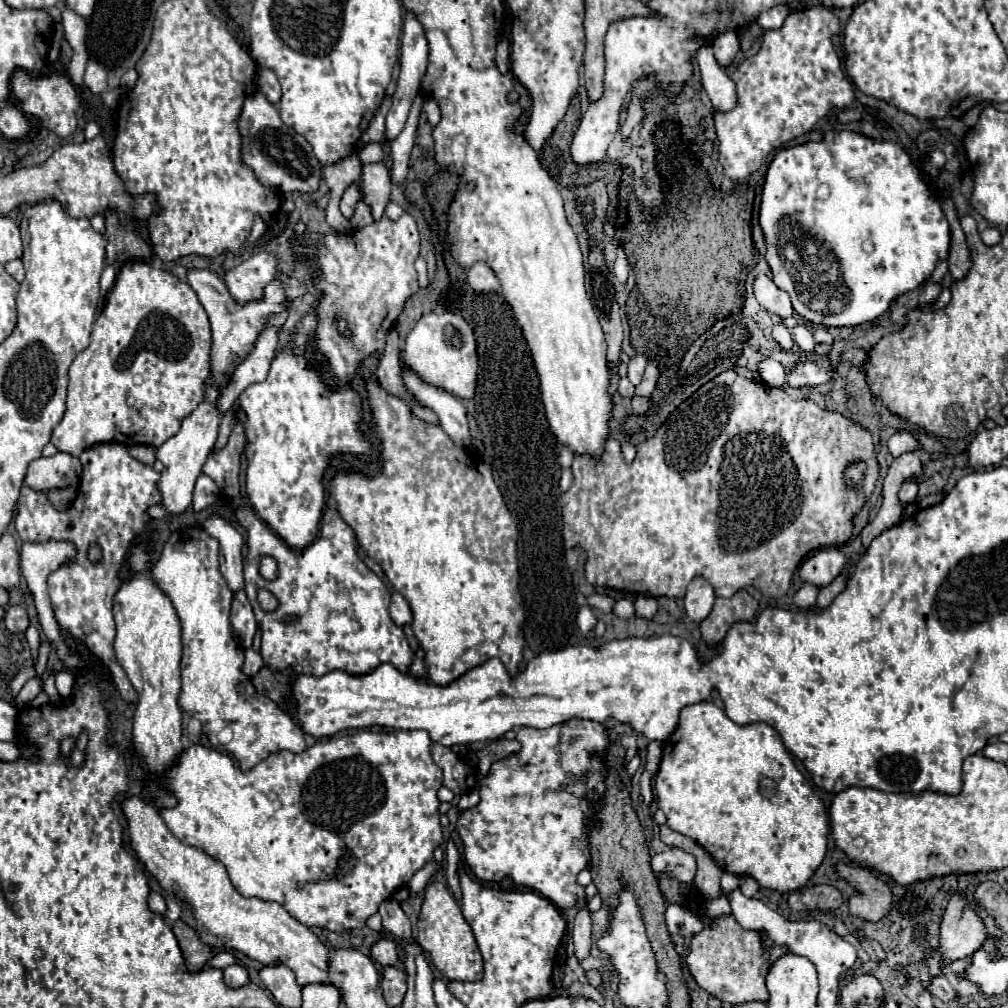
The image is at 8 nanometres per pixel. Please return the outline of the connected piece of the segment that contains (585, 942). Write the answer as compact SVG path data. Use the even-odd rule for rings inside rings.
M586 896L580 902L582 906L578 908L572 926L572 944L574 944L574 956L578 960L586 960L590 956L590 946L592 946L592 918L586 906Z

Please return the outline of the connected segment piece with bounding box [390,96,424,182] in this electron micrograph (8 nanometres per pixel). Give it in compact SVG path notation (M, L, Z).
M418 96L414 100L414 106L410 110L410 116L408 116L408 122L404 126L404 130L400 132L398 138L394 138L392 142L392 160L394 160L394 166L390 170L392 174L392 182L402 182L406 178L406 170L408 170L408 156L410 156L410 150L414 146L414 132L416 132L416 124L418 124L418 114L420 114L420 108L422 108L422 96Z

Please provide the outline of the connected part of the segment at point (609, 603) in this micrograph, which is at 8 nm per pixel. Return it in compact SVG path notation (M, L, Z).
M592 594L588 596L588 604L596 610L600 610L602 614L612 614L614 610L614 598L606 596L606 594Z

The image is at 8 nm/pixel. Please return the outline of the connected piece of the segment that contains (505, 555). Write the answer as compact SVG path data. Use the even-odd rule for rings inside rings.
M372 378L366 384L368 390L368 404L372 410L372 418L376 424L376 438L380 440L380 460L382 466L378 472L374 472L370 478L362 476L362 474L336 474L336 478L330 484L330 494L334 496L336 504L338 504L338 512L342 516L342 520L354 530L358 544L364 548L364 552L374 558L384 574L388 576L390 584L394 586L396 592L400 592L414 614L414 622L412 622L412 630L418 638L418 642L422 644L426 656L426 664L428 664L428 676L430 682L436 686L448 686L450 682L458 680L460 676L464 676L468 670L484 664L490 658L500 658L502 664L506 666L510 676L516 676L520 672L520 664L524 658L524 610L522 610L522 598L520 598L520 588L518 588L518 558L516 558L516 538L518 538L518 528L514 518L510 516L504 498L492 478L490 468L486 468L480 460L476 460L470 452L456 448L452 444L452 440L448 438L448 434L440 428L440 426L428 426L426 422L420 422L418 418L412 418L408 404L400 398L392 398L388 394L384 394L384 390L378 386L376 378Z

